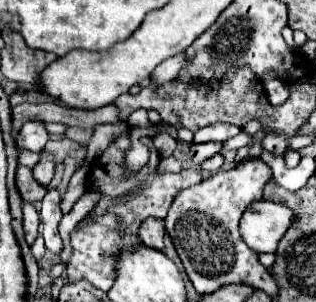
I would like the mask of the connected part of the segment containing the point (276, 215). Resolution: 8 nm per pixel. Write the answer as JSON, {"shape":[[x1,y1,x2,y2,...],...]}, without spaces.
{"shape":[[253,203,241,217,241,237,257,253,275,253,281,235,293,225,293,211,281,203]]}

